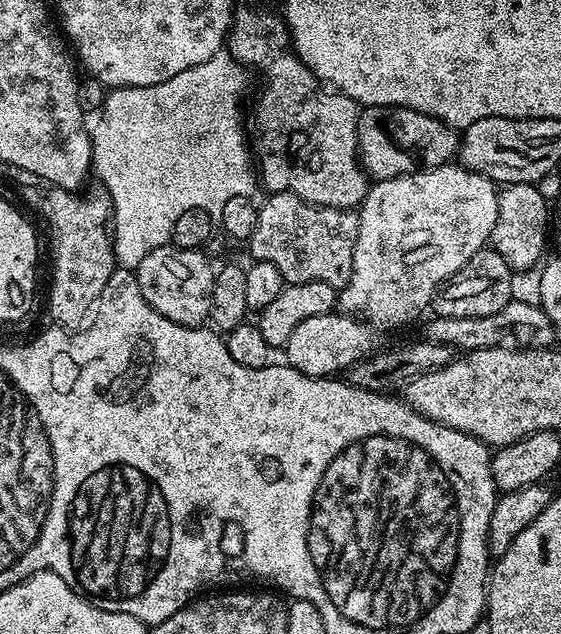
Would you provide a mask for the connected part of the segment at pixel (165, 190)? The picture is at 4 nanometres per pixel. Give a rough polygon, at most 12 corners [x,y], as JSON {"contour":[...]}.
{"contour":[[230,52],[112,88],[91,133],[115,260],[256,196]]}

